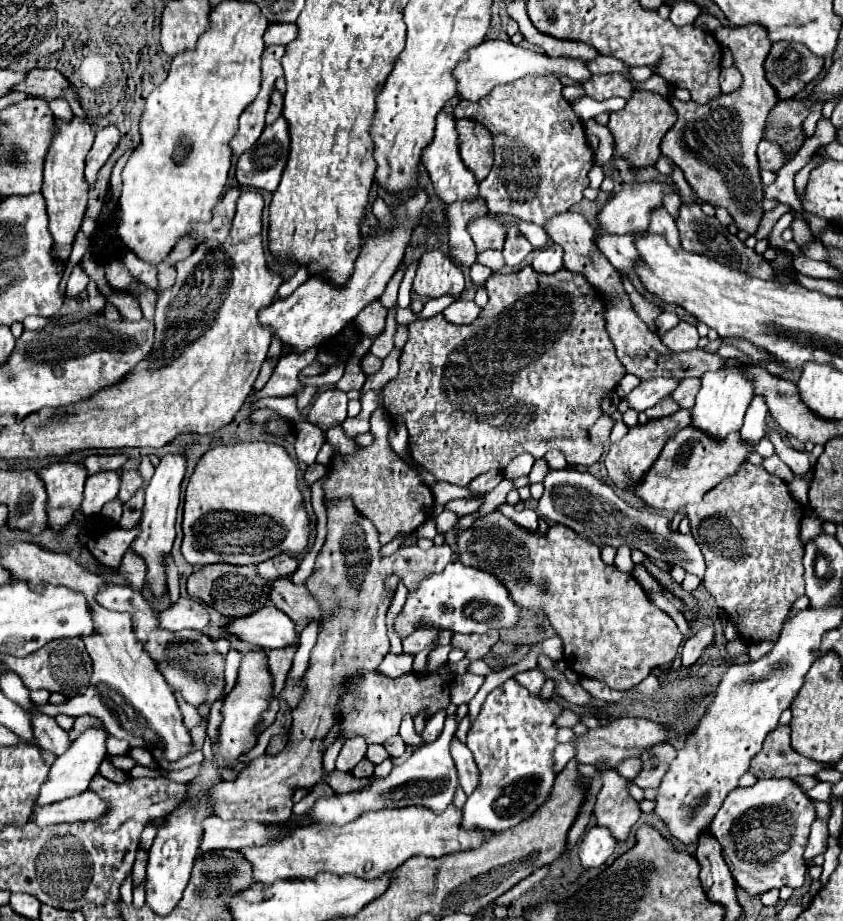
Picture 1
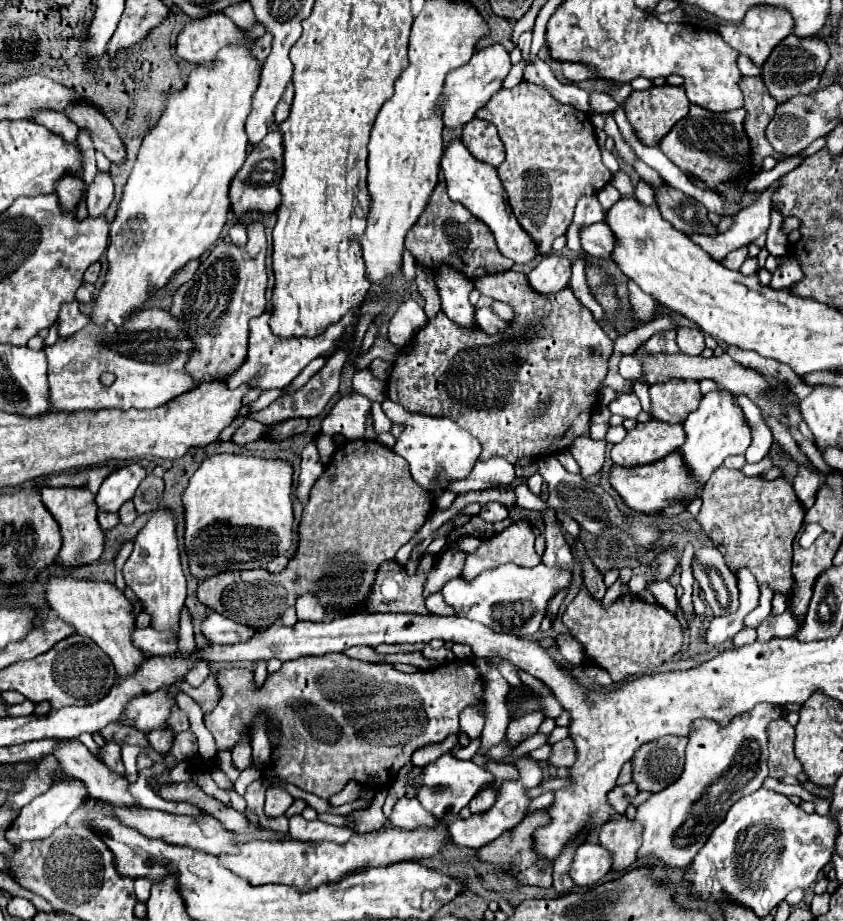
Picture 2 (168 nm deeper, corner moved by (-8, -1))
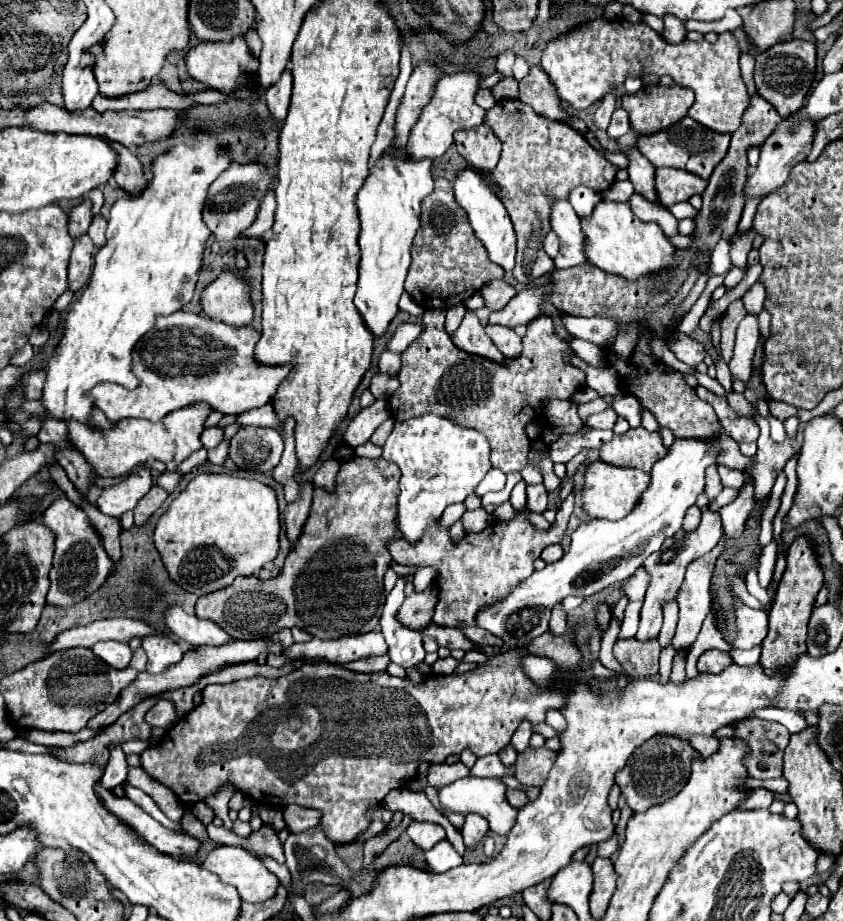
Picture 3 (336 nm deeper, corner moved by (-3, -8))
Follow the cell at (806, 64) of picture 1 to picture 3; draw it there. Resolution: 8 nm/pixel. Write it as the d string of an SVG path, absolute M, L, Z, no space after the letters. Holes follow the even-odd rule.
M792 39L786 43L778 43L770 47L768 51L756 55L756 71L754 71L754 83L760 97L764 97L772 107L778 111L778 115L788 117L790 113L798 111L812 87L816 73L816 45L812 41Z

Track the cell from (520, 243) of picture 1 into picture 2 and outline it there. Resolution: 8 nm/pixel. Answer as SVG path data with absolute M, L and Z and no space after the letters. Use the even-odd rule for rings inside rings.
M453 140L447 146L447 150L443 152L441 168L445 174L449 198L453 202L461 202L477 220L481 220L493 232L497 248L503 256L511 258L515 264L527 264L537 256L535 244L531 244L531 240L527 240L527 232L523 232L523 228L519 228L519 222L515 220L515 216L505 200L505 188L493 166L473 158L461 140Z

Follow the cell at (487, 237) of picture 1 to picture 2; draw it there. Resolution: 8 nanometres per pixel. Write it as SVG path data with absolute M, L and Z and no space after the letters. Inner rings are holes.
M445 180L435 186L425 212L415 228L409 232L405 246L415 262L419 262L429 272L437 272L439 268L449 266L461 272L467 280L477 280L481 276L507 272L513 268L513 262L495 248L495 238L491 236L491 230L481 220L475 220L475 216L471 216L471 212L463 208L463 204L449 200Z

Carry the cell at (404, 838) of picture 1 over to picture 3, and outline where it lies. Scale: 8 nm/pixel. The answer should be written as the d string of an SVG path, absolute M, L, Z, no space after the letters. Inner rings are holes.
M228 845L214 847L208 853L208 857L204 859L202 867L208 869L208 871L212 871L212 873L216 873L224 883L234 885L238 889L240 897L244 901L248 901L248 903L264 903L264 901L272 899L276 895L278 887L280 887L278 877L272 871L268 871L266 865L258 857L254 857L252 853L248 853L242 847L228 847Z

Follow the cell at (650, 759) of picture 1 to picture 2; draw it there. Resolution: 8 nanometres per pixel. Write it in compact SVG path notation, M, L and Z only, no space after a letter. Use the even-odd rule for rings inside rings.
M663 736L643 744L633 758L633 782L639 790L661 792L673 784L685 764L687 736Z

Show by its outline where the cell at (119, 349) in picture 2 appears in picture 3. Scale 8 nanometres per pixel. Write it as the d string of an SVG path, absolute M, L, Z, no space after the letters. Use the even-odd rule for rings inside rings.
M190 311L158 317L156 325L134 345L132 371L140 379L140 385L136 389L126 389L114 383L100 383L90 391L90 397L96 409L110 421L120 421L124 417L158 421L166 413L198 401L210 403L214 411L222 411L224 415L262 407L274 397L290 365L258 363L254 359L258 339L260 331L254 327L234 329L222 321L210 321Z

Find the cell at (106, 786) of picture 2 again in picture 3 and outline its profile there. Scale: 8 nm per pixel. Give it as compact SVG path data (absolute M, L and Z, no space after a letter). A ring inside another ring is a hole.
M100 781L94 785L94 789L96 789L96 795L102 799L106 809L110 809L116 817L120 817L130 827L134 827L134 831L140 833L142 839L146 839L158 851L162 851L166 855L172 855L172 857L194 855L198 851L198 847L200 847L198 839L166 829L164 825L154 821L144 809L134 805L128 797L114 795L114 791L104 789Z

